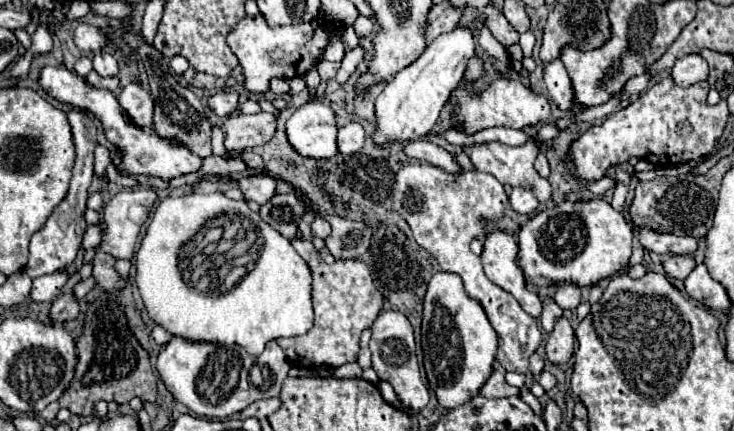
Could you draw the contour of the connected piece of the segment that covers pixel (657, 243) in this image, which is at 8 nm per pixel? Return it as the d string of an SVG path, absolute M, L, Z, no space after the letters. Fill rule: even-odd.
M635 227L635 237L641 241L641 245L647 251L655 253L669 253L669 255L693 255L699 247L699 241L695 237L677 237L671 233L655 233L651 229Z

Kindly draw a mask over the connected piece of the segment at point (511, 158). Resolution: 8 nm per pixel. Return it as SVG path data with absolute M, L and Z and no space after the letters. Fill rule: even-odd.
M531 139L529 143L521 145L521 147L509 147L509 145L501 145L501 143L483 143L483 145L473 145L467 147L467 155L471 157L473 165L479 171L485 171L489 175L493 175L499 183L503 185L511 185L511 187L525 187L531 189L535 193L535 197L541 203L547 203L551 199L551 185L547 179L543 179L535 169L533 169L533 161L537 157L539 149L535 145L535 141Z

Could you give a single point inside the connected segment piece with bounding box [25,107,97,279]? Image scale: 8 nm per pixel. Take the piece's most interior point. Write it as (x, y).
(53, 248)

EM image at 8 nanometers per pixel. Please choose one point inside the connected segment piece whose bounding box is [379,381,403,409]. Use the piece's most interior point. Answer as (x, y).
(386, 390)

